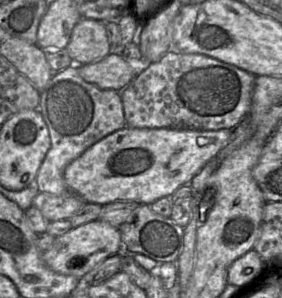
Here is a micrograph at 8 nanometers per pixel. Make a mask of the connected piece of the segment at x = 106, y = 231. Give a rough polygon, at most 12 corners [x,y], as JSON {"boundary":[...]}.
{"boundary":[[96,220],[55,237],[42,259],[80,279],[123,245]]}

